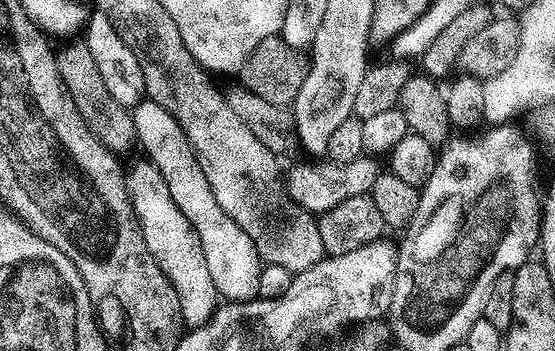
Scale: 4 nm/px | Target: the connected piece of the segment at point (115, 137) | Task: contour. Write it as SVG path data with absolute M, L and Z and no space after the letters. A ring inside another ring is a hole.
M73 42L77 43L56 52L59 77L63 85L67 85L71 93L71 101L75 101L75 109L79 109L83 121L87 121L91 133L95 133L95 137L99 137L103 146L114 155L125 157L132 147L138 146L135 121L130 108L119 105L119 101L111 97L107 85L103 85L103 76L99 74L99 68L95 66L95 57L91 57L91 49L87 49L85 42Z

